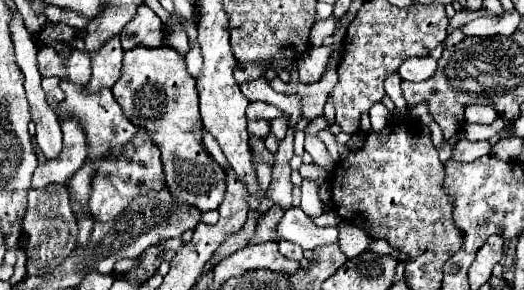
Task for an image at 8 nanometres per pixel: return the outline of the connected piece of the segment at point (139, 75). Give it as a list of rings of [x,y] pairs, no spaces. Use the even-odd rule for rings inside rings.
[[[136,46],[136,48],[124,52],[122,76],[112,86],[112,94],[114,94],[116,102],[122,106],[122,112],[126,114],[126,118],[134,126],[144,128],[148,138],[160,148],[162,168],[166,174],[166,186],[170,188],[170,192],[174,192],[174,196],[178,200],[194,204],[202,212],[216,210],[224,198],[224,192],[226,192],[226,174],[224,174],[222,166],[216,164],[214,158],[202,146],[202,120],[200,120],[200,112],[198,112],[196,80],[188,74],[184,58],[166,46],[160,46],[154,50]]]

